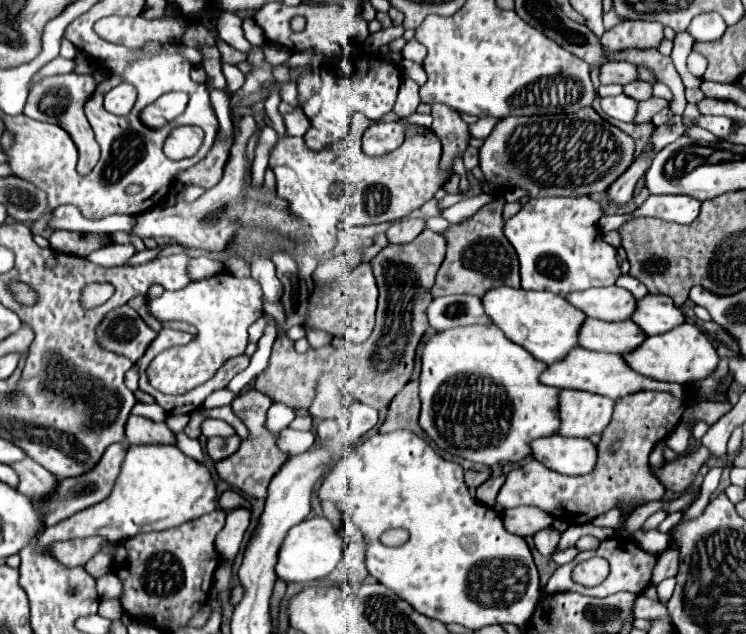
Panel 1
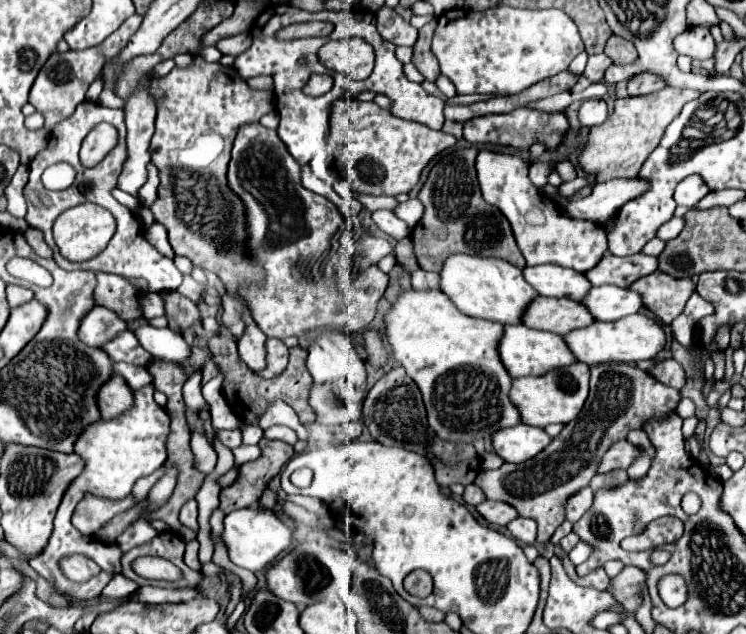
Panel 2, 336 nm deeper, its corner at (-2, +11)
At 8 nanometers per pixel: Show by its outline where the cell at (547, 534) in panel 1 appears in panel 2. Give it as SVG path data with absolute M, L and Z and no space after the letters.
M516 517L514 521L510 521L506 525L506 529L510 531L510 535L520 541L520 543L534 543L534 535L536 535L536 525L530 519L524 517Z

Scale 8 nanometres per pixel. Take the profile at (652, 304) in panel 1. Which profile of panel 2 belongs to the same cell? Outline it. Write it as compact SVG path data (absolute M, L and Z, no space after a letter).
M616 285L592 287L580 301L596 321L616 321L618 317L638 313L642 299L630 289Z

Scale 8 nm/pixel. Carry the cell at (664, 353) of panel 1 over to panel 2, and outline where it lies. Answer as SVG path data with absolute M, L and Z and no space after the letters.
M644 313L626 315L610 323L594 321L588 327L566 333L562 339L566 347L572 351L572 355L576 357L576 361L586 363L586 365L600 365L600 363L614 363L614 361L616 363L636 363L642 359L652 359L658 351L664 349L664 343L666 343L662 325L656 319L646 317Z

